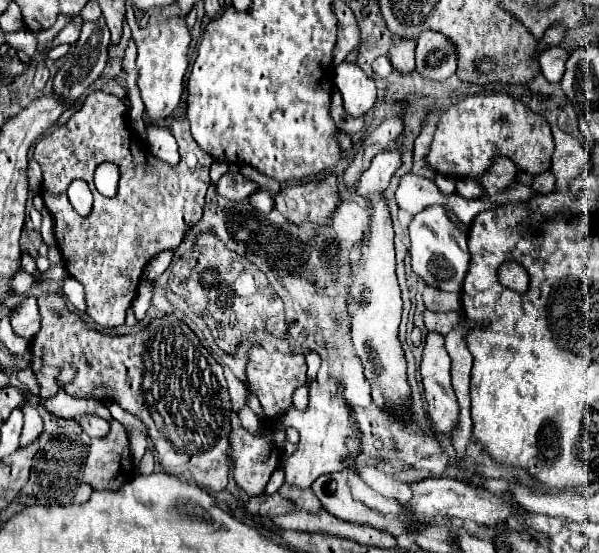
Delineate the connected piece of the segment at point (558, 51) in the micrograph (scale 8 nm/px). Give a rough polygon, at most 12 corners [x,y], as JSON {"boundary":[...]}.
{"boundary":[[549,46],[539,55],[541,73],[549,83],[559,83],[567,53]]}

